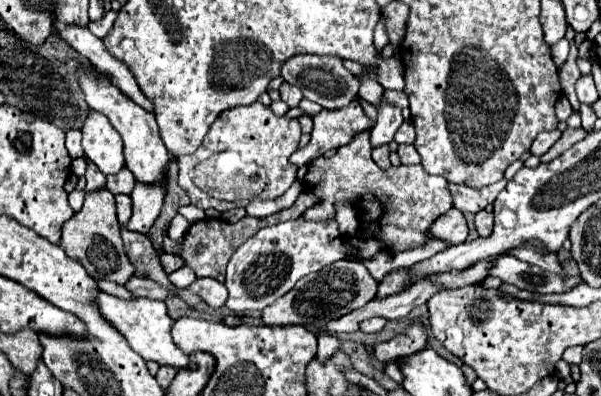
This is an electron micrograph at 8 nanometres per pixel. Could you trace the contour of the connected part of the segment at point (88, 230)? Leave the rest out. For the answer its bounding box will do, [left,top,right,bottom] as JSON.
[60,189,134,285]

